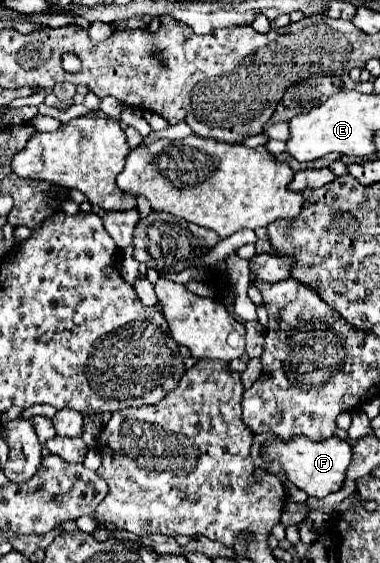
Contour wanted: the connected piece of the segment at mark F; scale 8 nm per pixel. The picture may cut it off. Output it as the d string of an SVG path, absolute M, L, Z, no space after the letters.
M294 437L292 441L278 439L278 441L272 441L266 445L266 449L262 451L262 457L266 461L278 459L282 463L284 473L290 483L304 489L310 497L322 499L326 495L342 489L344 479L346 479L346 469L352 461L352 445L350 445L350 441L344 441L338 437L328 437L318 443L314 443L306 437Z

